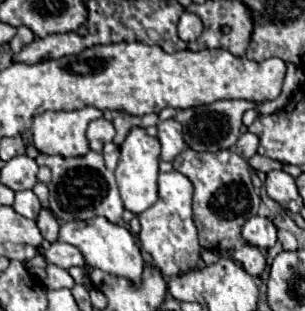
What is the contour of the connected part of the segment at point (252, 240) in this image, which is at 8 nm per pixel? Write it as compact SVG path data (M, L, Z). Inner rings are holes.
M254 216L254 218L246 220L246 224L242 228L242 236L248 244L254 244L262 250L268 250L276 244L276 226L270 218Z

